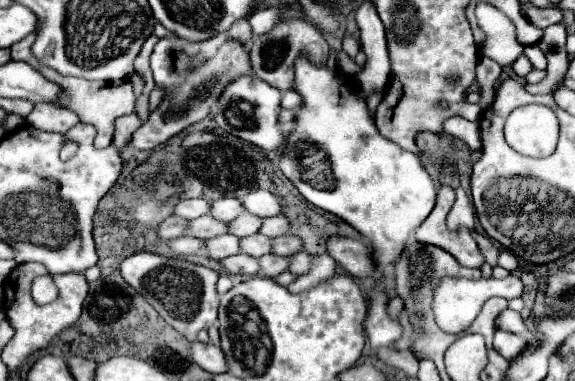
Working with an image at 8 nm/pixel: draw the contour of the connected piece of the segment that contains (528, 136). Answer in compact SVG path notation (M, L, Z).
M542 105L519 107L508 117L504 135L509 146L524 156L550 156L558 142L556 114Z

